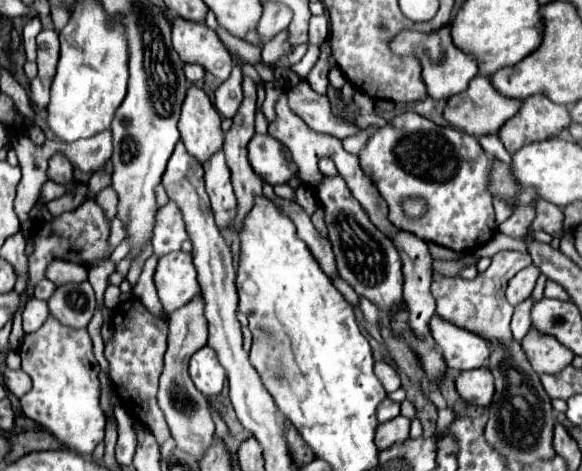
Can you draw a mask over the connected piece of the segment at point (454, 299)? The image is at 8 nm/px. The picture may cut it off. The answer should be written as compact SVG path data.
M501 251L493 257L487 271L479 273L475 279L461 277L441 277L435 275L431 283L431 293L437 301L437 315L445 321L451 321L457 327L469 329L471 333L483 337L491 345L511 345L513 335L509 329L509 321L513 315L513 307L505 299L505 287L509 279L531 265L531 257L521 251Z

